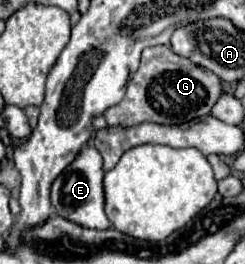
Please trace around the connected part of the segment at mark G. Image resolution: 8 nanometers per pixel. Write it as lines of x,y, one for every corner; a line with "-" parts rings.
161,53
153,55
155,57
143,57
137,73
127,83
127,93
123,101
103,113
107,123
117,127
135,127
141,123
183,125
197,117
211,115
213,105
223,93
221,79
195,63
171,63

